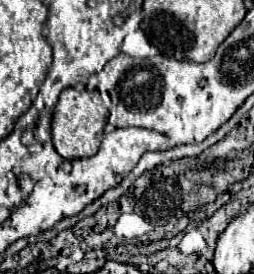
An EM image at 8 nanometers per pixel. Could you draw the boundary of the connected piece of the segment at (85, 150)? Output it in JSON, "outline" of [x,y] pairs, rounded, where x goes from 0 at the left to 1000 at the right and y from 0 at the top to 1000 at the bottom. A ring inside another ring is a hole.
{"outline":[[[307,321],[244,328],[236,365],[213,394],[213,431],[205,431],[205,511],[213,511],[220,555],[260,584],[370,569],[402,518],[417,438],[425,438],[425,394],[409,387],[386,328],[362,328],[362,336],[307,328]]]}

